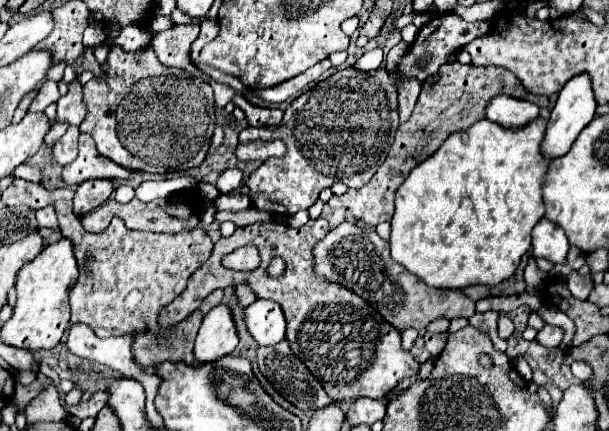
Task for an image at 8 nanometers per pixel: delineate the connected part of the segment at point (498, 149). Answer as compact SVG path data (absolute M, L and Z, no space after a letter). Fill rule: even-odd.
M537 118L533 120L529 126L525 126L525 130L521 132L513 132L513 130L505 130L501 126L497 126L495 122L489 120L481 120L477 124L473 124L469 130L465 132L455 132L451 134L443 146L429 156L427 160L423 160L421 164L417 164L411 174L407 176L407 180L401 184L401 188L397 190L397 198L395 198L395 214L391 220L391 236L389 236L389 244L391 244L391 258L399 264L403 264L411 274L419 276L427 286L431 288L467 288L473 284L485 284L485 286L495 286L507 278L511 278L523 258L523 254L531 248L531 230L533 226L543 218L543 200L541 200L541 182L545 176L545 170L549 166L549 160L545 160L539 152L539 144L545 132L547 120Z

